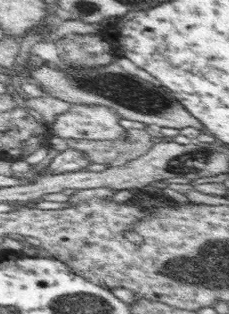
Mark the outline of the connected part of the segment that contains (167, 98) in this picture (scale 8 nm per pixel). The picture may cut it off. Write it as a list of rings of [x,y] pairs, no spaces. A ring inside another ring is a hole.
[[[116,61],[102,67],[69,68],[67,70],[59,70],[57,65],[44,64],[31,71],[30,79],[38,82],[48,95],[53,97],[62,95],[62,99],[73,104],[74,107],[78,104],[88,106],[98,104],[116,111],[122,118],[140,121],[140,123],[156,128],[184,129],[184,127],[194,127],[201,132],[206,132],[202,122],[198,121],[176,100],[174,92],[163,86],[155,87],[148,81],[130,75]]]

